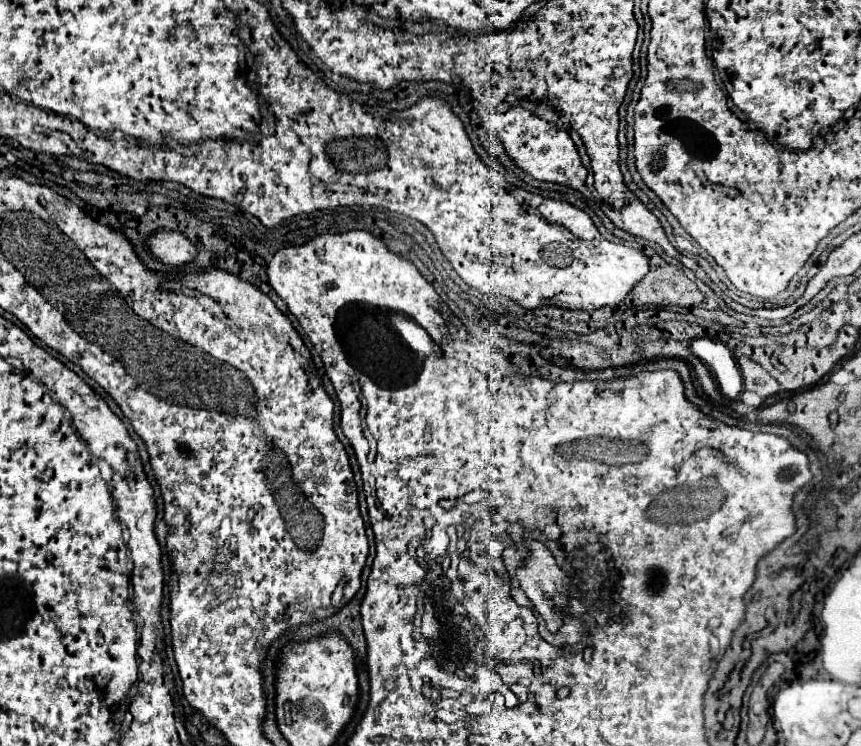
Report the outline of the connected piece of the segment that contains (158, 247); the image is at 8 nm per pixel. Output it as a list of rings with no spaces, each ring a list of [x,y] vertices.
[[[159,230],[149,234],[147,248],[153,258],[157,258],[159,262],[171,268],[189,264],[197,258],[195,244],[181,232],[173,232],[173,230]]]

